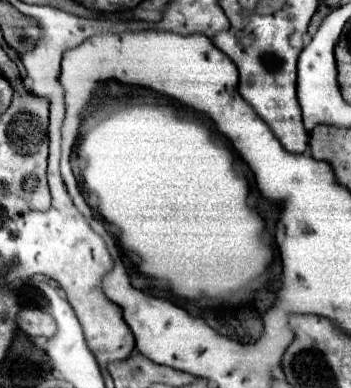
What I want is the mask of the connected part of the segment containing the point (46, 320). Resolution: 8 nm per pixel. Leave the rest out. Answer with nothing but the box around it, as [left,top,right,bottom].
[16,309,56,337]

